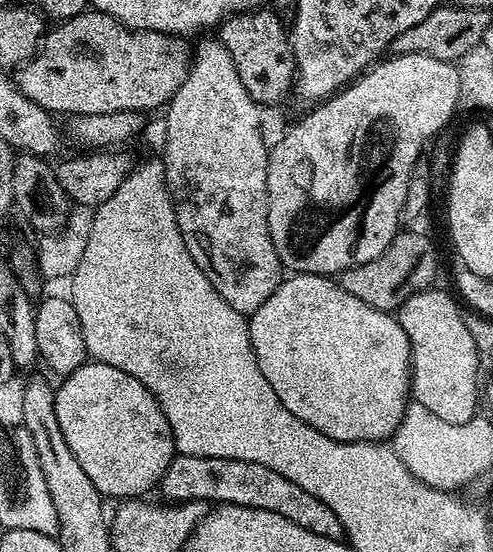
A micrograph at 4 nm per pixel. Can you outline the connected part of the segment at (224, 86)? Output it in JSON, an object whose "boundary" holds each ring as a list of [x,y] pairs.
{"boundary":[[[212,39],[195,46],[192,69],[168,102],[168,118],[164,121],[162,160],[168,190],[176,208],[178,231],[182,231],[190,255],[194,255],[194,263],[198,263],[206,279],[214,283],[214,291],[218,291],[234,311],[245,315],[258,311],[258,307],[274,295],[282,280],[282,266],[268,226],[266,175],[270,149],[267,144],[264,146],[260,112],[261,106],[248,94],[238,77],[238,67],[234,67],[230,51],[226,51],[219,39]]]}

